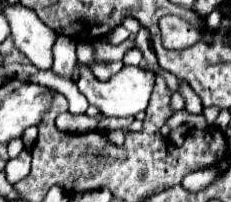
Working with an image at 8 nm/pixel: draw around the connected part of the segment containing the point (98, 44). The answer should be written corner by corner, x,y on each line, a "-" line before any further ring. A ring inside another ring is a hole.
95,38
91,42
93,46
93,52
95,52
95,58
101,60
101,62
115,62
115,60
121,60
125,50
135,48
135,42
126,40
119,44
119,46
113,46
107,38

